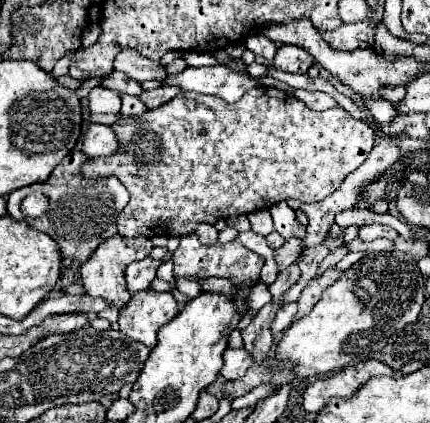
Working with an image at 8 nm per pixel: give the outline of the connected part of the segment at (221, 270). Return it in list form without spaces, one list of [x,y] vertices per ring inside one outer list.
[[[195,234],[183,236],[179,248],[173,252],[171,256],[173,260],[173,274],[185,276],[185,278],[193,278],[193,276],[227,276],[233,284],[239,282],[247,282],[247,280],[255,280],[263,268],[263,258],[255,252],[251,252],[249,248],[245,248],[239,240],[227,242],[227,244],[213,244],[213,246],[205,246],[197,240]]]

